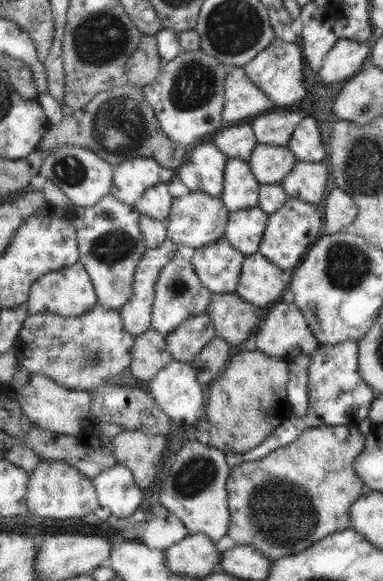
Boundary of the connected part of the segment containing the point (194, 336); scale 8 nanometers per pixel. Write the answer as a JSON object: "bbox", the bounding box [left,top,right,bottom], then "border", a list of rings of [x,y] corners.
{"bbox":[165,313,215,364],"border":[[[204,313],[184,320],[165,339],[171,357],[189,364],[215,335],[212,320]]]}

